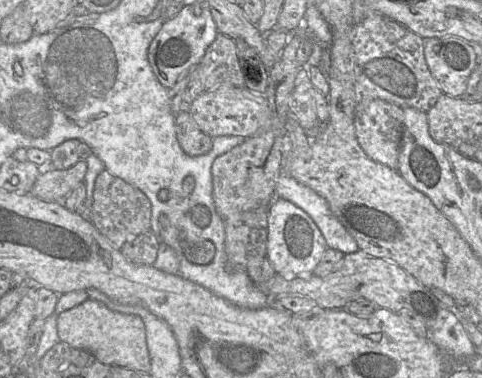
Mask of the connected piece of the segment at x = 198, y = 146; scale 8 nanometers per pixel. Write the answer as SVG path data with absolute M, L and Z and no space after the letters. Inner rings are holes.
M186 107L175 115L175 131L182 150L189 156L204 155L212 148L213 138L199 129Z

